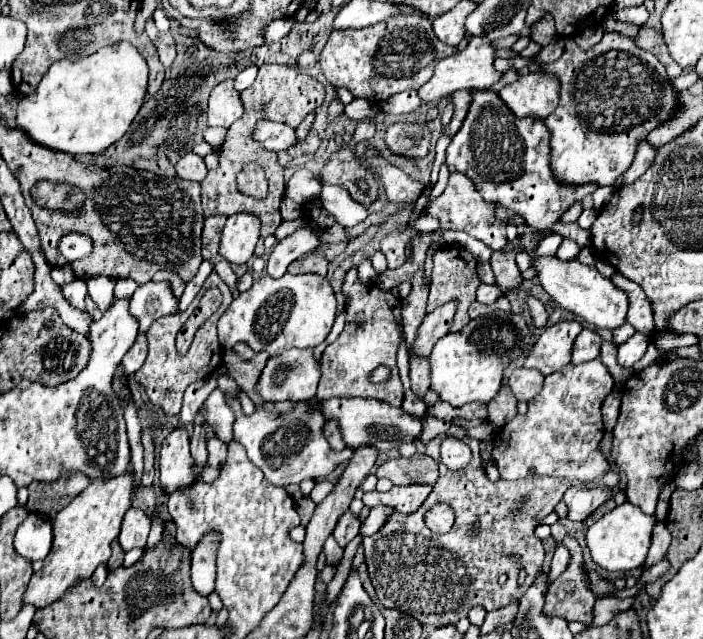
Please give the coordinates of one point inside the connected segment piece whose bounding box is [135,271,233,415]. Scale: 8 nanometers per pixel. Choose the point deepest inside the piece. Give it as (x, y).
(165, 380)

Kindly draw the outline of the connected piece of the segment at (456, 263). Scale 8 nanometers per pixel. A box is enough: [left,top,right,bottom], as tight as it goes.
[427,245,479,331]

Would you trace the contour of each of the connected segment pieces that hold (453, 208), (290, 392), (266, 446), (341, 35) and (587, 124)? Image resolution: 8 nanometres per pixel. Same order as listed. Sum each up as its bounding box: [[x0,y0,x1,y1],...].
[[425,173,507,251],[255,349,321,401],[225,395,352,487],[319,15,455,105],[543,31,679,185]]

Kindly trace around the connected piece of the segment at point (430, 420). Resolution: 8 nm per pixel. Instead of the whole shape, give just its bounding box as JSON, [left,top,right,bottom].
[421,413,451,443]

